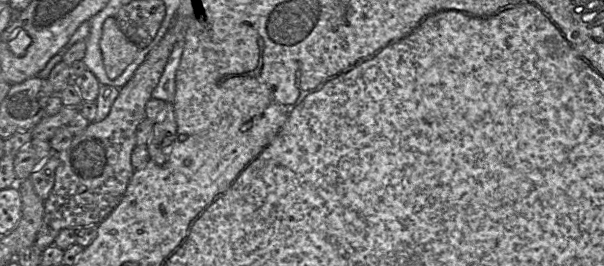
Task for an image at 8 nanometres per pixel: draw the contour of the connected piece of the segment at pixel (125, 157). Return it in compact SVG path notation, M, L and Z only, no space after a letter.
M176 16L173 19L166 34L158 45L145 57L129 82L123 88L119 88L119 95L108 116L102 121L89 124L82 133L74 136L67 149L58 152L60 164L56 170L55 185L45 201L43 224L35 240L35 245L41 250L45 250L48 246L54 244L56 237L63 229L71 227L81 228L88 225L99 226L99 224L119 205L136 171L131 161L132 152L136 146L136 129L140 122L146 118L146 103L152 98L152 91L158 84L173 47L181 41L184 36L189 19L190 17L188 16Z

